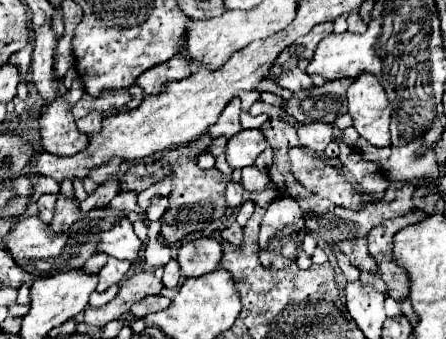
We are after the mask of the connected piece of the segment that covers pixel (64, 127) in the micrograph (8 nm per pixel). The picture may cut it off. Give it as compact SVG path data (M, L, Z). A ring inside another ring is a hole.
M75 78L69 92L41 106L39 134L45 152L55 156L75 156L87 148L89 138L77 130L71 114L71 108L83 94L83 86L79 84L79 78Z

